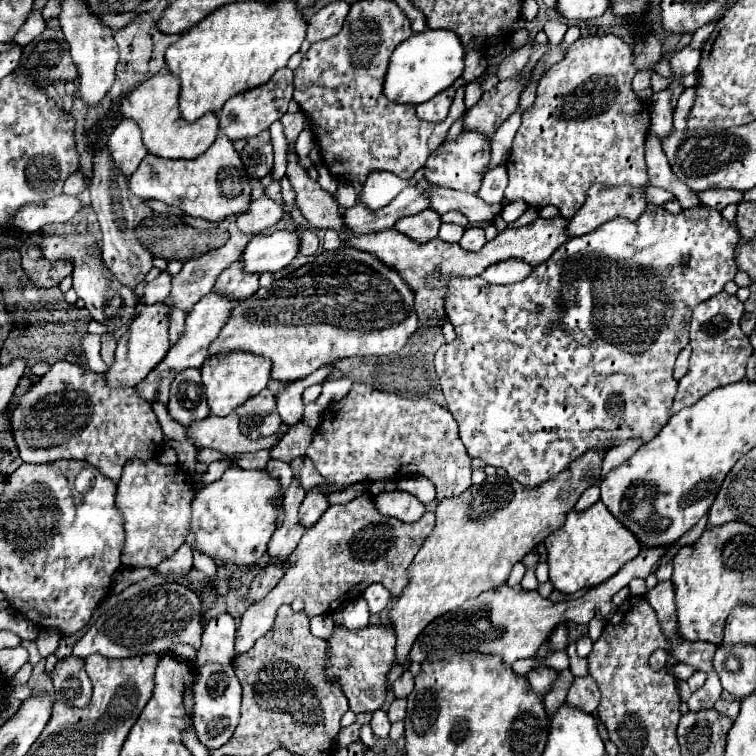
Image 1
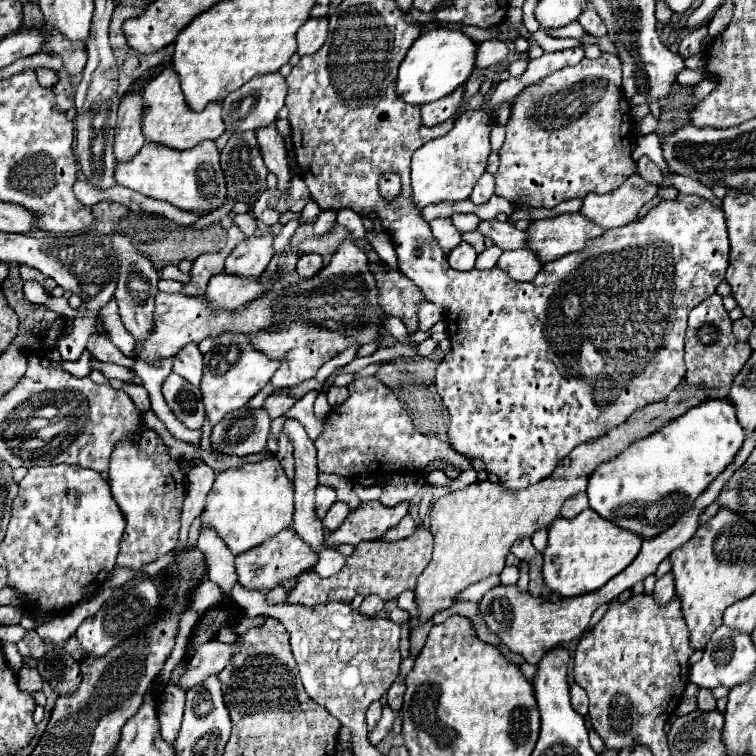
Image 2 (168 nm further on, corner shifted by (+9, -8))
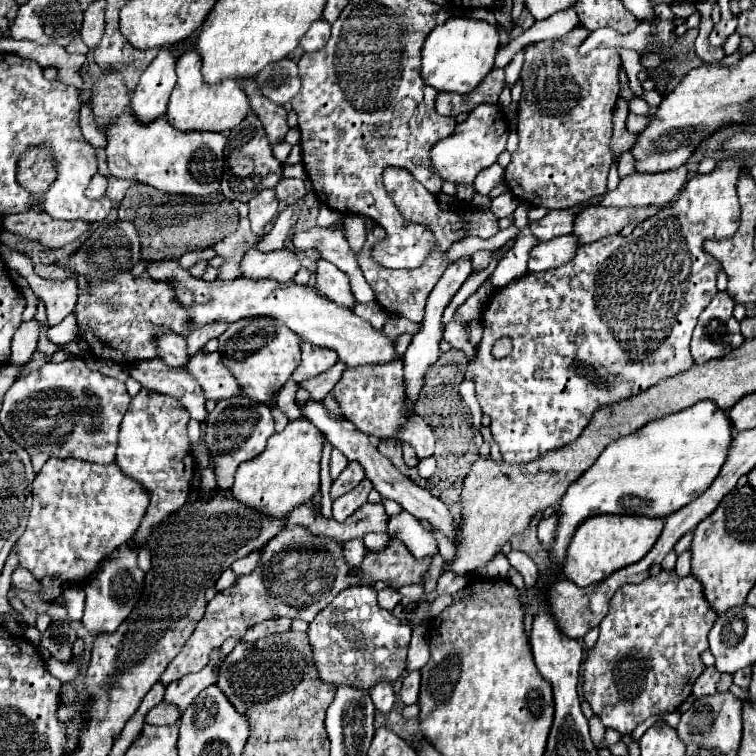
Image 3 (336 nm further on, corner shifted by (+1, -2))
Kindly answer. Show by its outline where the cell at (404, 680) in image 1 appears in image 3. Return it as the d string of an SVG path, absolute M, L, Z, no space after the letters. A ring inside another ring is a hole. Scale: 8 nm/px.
M410 672L410 674L406 674L406 678L402 682L402 690L400 690L402 702L416 704L418 694L420 694L420 672Z

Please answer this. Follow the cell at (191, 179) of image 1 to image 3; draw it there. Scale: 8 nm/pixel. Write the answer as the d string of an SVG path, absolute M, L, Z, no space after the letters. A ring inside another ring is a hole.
M128 106L120 118L108 122L108 168L114 178L130 178L162 192L208 196L220 190L222 166L224 166L224 144L226 138L220 132L182 132L174 130L166 116L154 122L138 122L132 108Z

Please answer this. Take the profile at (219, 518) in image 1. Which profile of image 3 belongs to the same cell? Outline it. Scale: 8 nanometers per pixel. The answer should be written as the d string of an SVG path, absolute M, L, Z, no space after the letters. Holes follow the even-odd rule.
M296 418L288 422L282 432L276 432L266 450L250 460L244 462L238 472L230 494L240 502L264 512L272 518L284 518L294 510L298 504L308 502L320 490L320 460L322 460L324 436L310 424L306 418Z

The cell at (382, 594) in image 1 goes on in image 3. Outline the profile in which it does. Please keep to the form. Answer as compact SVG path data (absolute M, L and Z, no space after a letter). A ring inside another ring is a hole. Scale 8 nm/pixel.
M384 588L384 590L378 592L378 604L380 604L380 608L384 608L384 610L392 610L400 600L402 600L402 596L400 596L398 590Z

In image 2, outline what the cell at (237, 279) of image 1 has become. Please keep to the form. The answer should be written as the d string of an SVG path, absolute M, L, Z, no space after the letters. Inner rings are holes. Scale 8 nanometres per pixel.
M262 234L260 238L246 238L228 254L224 272L232 272L234 276L244 276L250 280L258 278L274 254L272 238L272 234Z

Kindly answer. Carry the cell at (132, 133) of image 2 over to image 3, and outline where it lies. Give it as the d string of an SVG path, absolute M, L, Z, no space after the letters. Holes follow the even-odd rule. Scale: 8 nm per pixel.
M162 48L140 76L132 94L132 110L140 122L152 122L166 112L170 94L178 80L174 74L176 60L178 58L170 50Z

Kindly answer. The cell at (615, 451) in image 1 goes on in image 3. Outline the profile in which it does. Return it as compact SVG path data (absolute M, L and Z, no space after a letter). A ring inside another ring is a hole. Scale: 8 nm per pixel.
M718 292L714 300L700 314L690 342L694 364L704 364L728 350L738 348L744 338L740 334L740 322L732 316L734 300L726 292Z

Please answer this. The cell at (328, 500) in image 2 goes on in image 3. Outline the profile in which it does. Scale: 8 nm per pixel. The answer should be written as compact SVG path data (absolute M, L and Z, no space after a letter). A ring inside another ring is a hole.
M348 462L348 466L342 470L342 474L332 484L332 490L330 490L332 500L336 500L338 496L342 496L342 494L350 492L352 488L356 488L364 478L366 478L366 474L364 474L360 462Z

